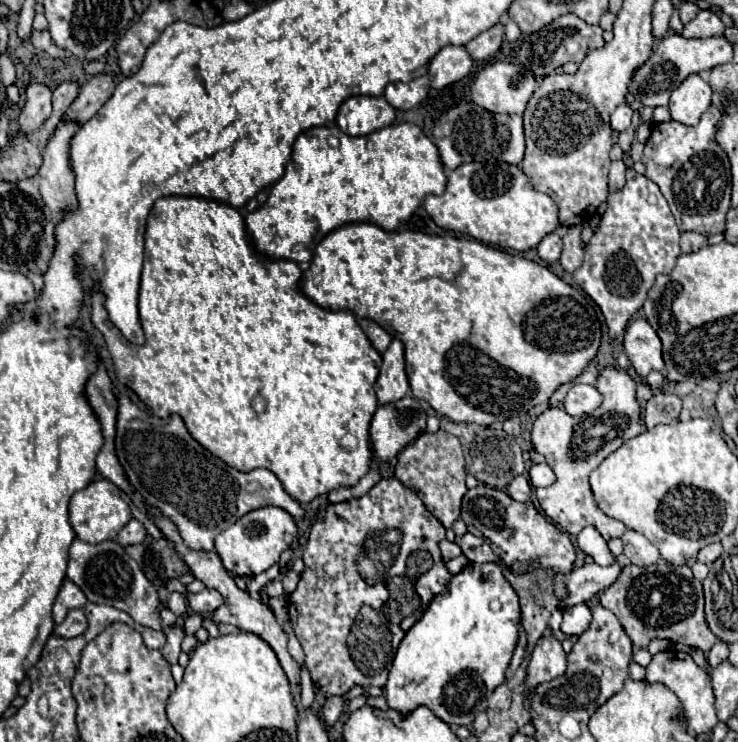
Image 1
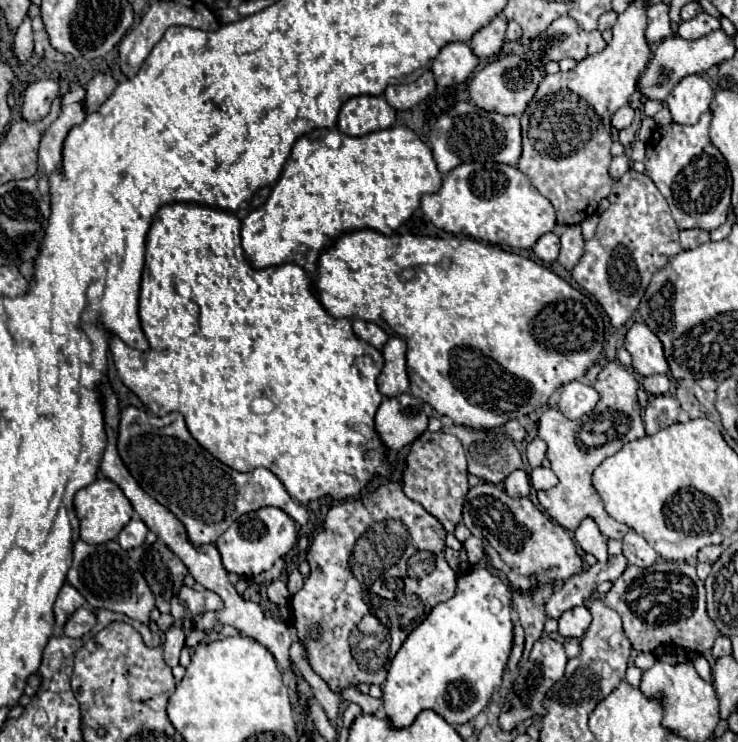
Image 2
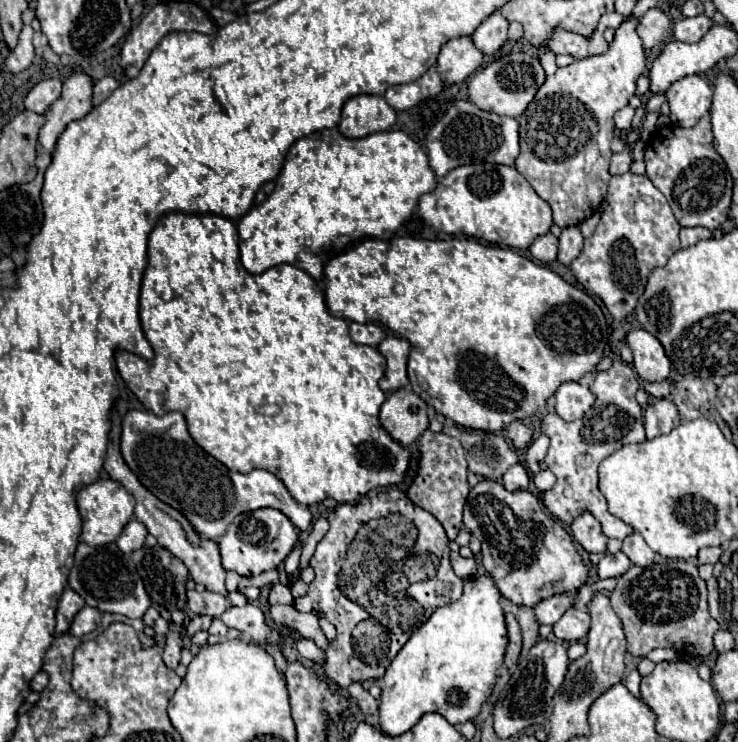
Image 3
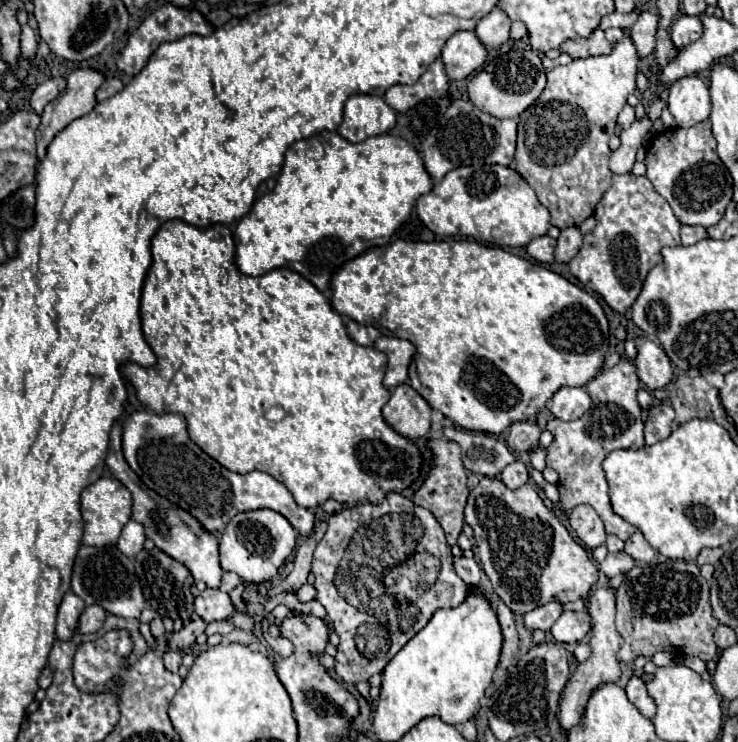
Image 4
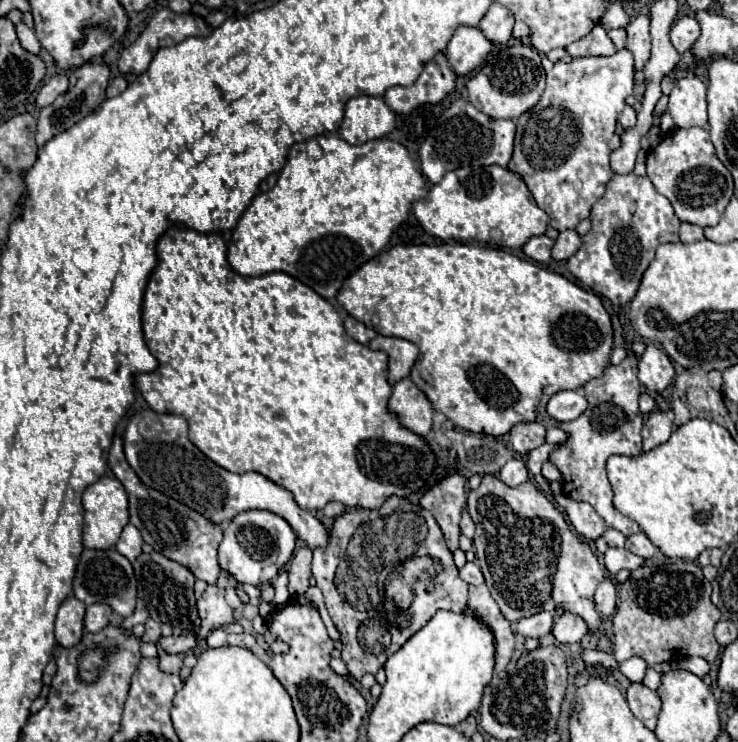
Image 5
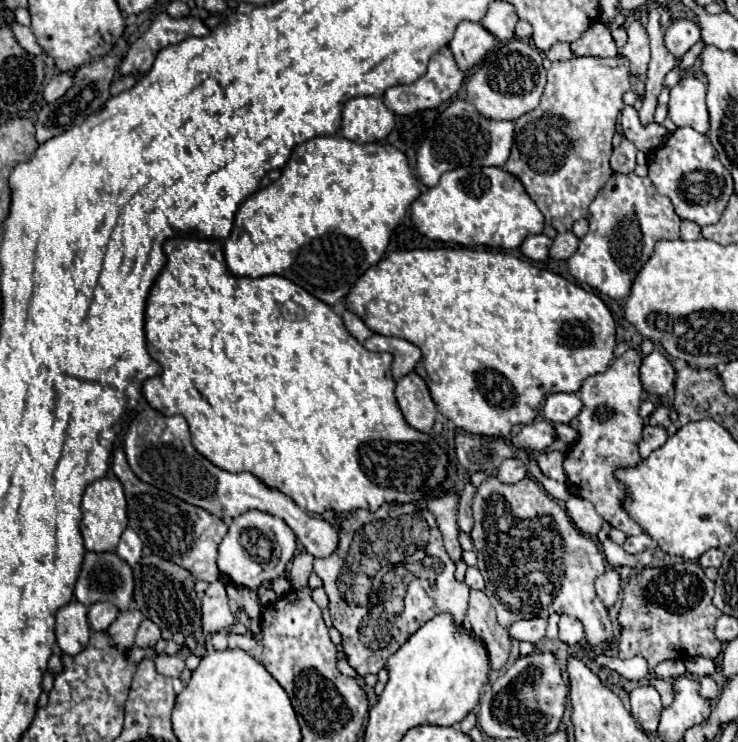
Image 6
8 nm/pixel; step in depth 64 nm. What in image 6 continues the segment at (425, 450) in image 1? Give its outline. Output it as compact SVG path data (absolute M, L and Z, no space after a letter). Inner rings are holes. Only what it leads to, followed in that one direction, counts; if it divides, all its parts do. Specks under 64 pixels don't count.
M450 494L450 496L442 496L442 498L436 498L436 500L430 500L428 508L436 516L438 528L442 532L442 536L444 536L444 548L446 548L448 556L454 562L462 560L462 548L458 544L458 524L456 524L456 518L458 518L458 496Z

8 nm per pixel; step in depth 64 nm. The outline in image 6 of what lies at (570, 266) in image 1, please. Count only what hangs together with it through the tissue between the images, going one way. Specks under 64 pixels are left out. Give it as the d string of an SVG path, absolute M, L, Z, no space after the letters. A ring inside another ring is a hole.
M564 232L564 234L558 234L554 238L554 244L550 248L550 258L554 260L566 260L570 258L578 248L578 238L572 234L572 232Z

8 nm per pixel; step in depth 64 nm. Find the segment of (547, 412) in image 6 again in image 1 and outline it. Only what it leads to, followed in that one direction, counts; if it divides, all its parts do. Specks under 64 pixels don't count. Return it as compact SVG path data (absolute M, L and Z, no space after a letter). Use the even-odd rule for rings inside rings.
M574 384L568 390L562 406L570 416L584 416L588 412L594 412L600 406L600 400L602 400L602 396L594 386Z

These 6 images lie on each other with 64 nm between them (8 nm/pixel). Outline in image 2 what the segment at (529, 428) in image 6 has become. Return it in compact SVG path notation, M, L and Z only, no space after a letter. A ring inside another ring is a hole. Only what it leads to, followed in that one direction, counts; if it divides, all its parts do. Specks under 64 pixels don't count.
M510 420L508 424L504 424L504 430L506 430L506 434L508 434L514 442L524 442L526 436L528 436L528 432L522 428L522 424L520 424L518 420Z

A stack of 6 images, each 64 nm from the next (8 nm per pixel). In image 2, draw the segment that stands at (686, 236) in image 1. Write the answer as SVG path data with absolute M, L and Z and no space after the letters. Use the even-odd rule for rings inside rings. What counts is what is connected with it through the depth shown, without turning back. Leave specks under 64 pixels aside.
M680 230L680 242L682 248L696 248L696 244L704 244L710 240L710 232L706 230Z

